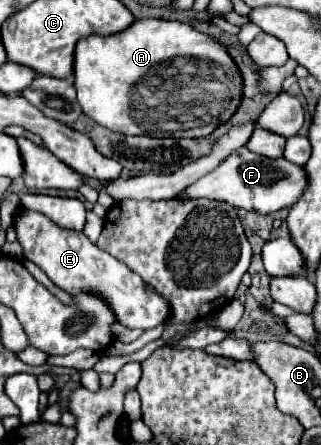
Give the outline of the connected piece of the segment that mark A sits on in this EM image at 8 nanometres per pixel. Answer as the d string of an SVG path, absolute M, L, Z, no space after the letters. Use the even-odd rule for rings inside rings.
M136 19L132 23L132 27L126 27L122 33L116 33L116 35L88 35L80 43L76 43L76 51L74 51L74 87L76 87L76 93L78 93L78 103L82 107L82 113L92 117L96 123L100 123L102 127L106 127L110 131L124 133L124 135L152 135L152 137L176 137L176 139L180 139L180 137L206 137L220 123L226 123L232 117L232 113L236 111L238 103L240 103L242 77L238 73L236 63L226 53L226 49L220 43L216 43L210 35L198 33L188 23L180 23L180 21ZM176 79L182 85L178 89L174 89Z

